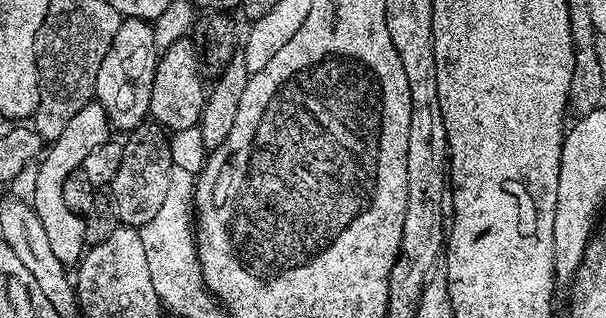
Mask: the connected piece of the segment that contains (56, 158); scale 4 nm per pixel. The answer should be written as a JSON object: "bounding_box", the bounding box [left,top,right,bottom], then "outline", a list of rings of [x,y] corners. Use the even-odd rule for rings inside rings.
{"bounding_box":[30,103,113,267],"outline":[[[90,103],[82,107],[82,111],[78,111],[78,115],[70,119],[70,123],[66,123],[62,135],[58,135],[58,139],[47,146],[46,152],[36,165],[38,184],[34,187],[30,204],[38,219],[42,219],[42,227],[46,230],[46,236],[50,238],[50,248],[66,267],[75,266],[86,252],[85,218],[76,216],[74,211],[66,207],[66,202],[62,199],[62,183],[66,183],[66,175],[83,166],[86,155],[90,155],[94,147],[102,147],[102,143],[110,140],[113,133],[112,126],[108,124],[106,111],[98,103]]]}

